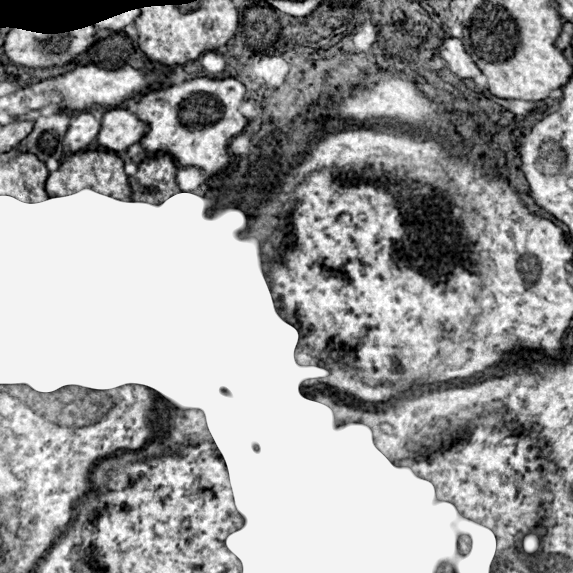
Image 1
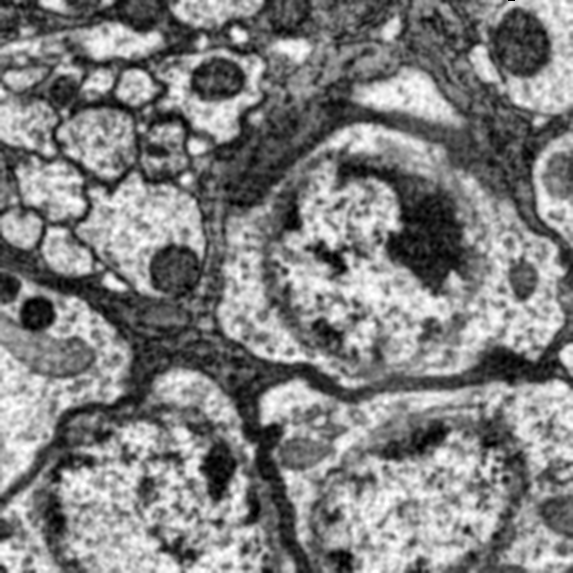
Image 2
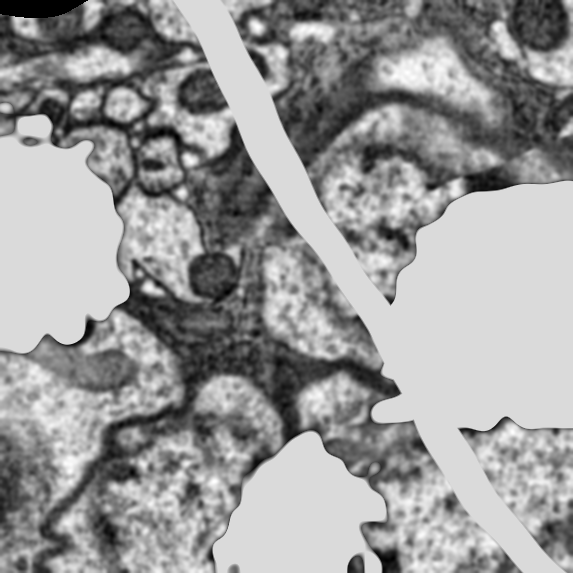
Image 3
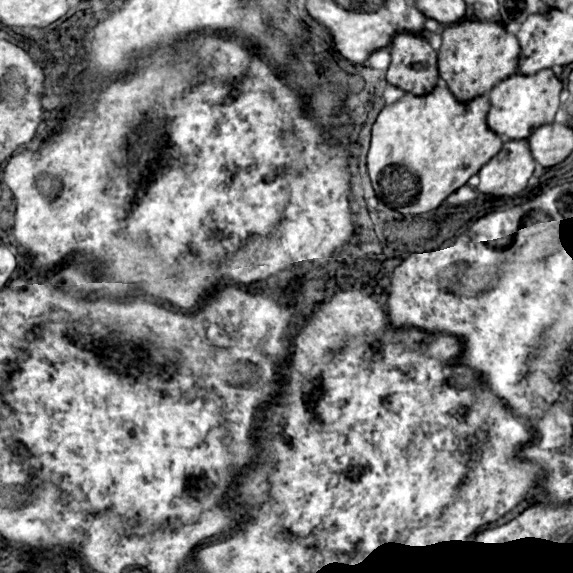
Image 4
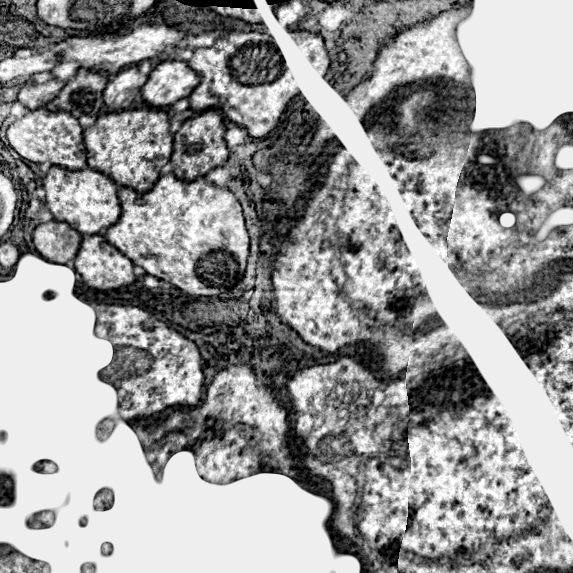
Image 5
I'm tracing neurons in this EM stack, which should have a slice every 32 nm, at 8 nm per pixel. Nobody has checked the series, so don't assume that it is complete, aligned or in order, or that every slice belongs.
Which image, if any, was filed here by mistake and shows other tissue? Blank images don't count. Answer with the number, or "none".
none

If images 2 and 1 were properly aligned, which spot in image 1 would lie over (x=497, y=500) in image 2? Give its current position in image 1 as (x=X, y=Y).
(x=534, y=489)

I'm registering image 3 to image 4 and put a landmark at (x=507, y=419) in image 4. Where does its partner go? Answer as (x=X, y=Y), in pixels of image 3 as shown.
(x=75, y=511)

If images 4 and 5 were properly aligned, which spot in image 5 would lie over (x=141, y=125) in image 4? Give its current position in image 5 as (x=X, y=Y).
(x=504, y=137)

